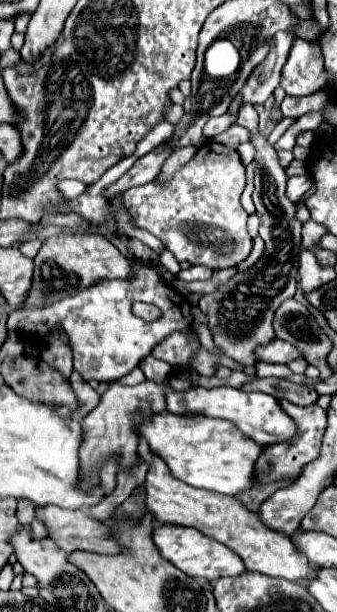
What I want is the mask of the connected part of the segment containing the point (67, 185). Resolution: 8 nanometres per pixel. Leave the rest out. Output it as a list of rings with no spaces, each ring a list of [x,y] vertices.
[[[61,180],[59,182],[59,192],[65,194],[65,198],[77,198],[79,194],[85,192],[85,184],[77,182],[77,180]]]

